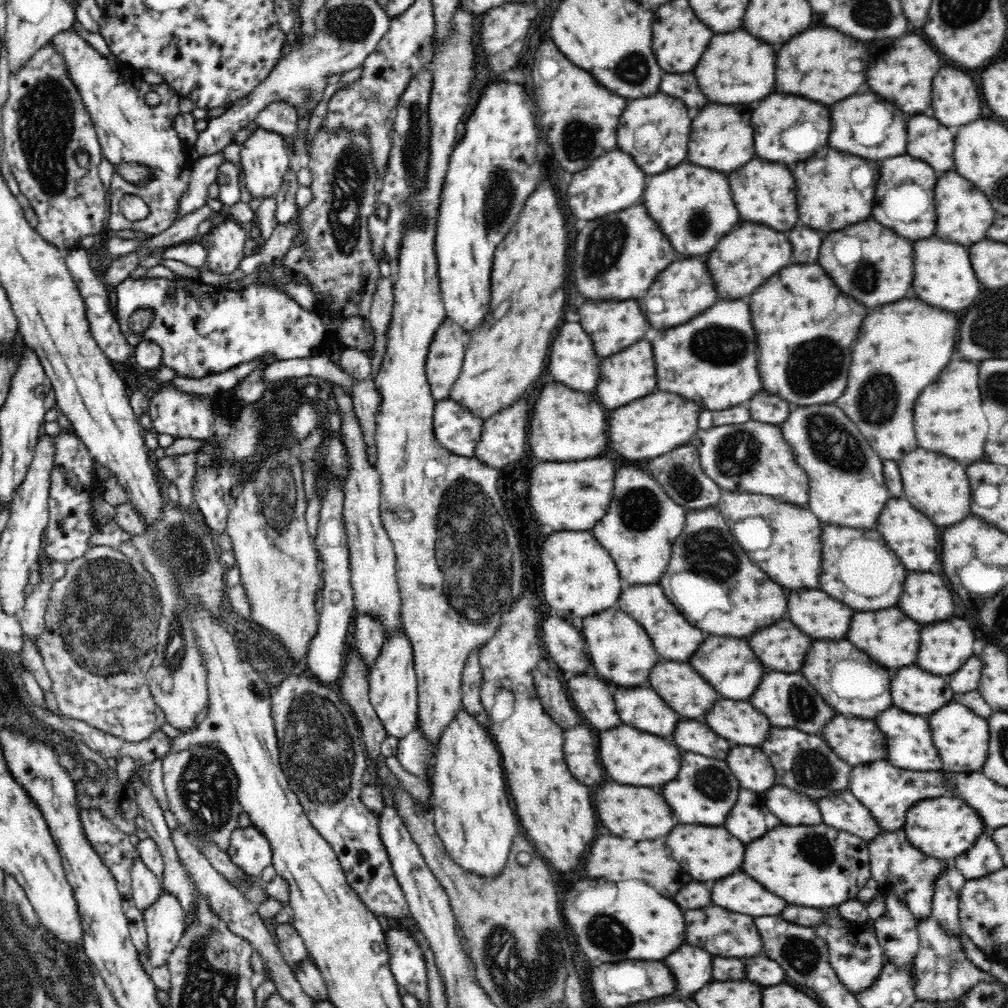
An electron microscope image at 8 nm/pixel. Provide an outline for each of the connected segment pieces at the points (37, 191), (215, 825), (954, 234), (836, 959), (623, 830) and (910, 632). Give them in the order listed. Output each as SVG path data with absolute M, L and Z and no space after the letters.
M54 41L41 46L18 74L9 76L8 102L1 115L5 138L3 146L12 178L15 178L37 215L39 223L35 229L48 242L56 243L63 252L81 244L80 240L85 236L98 234L108 216L108 189L99 177L99 164L103 157L99 135L82 95L72 81L66 57Z
M194 743L184 749L170 751L161 758L161 761L168 808L174 815L183 836L190 839L197 848L200 846L200 842L210 843L210 845L218 847L220 851L228 852L232 832L238 828L240 815L245 813L244 806L239 800L240 780L228 755L214 743Z
M956 170L946 171L936 184L936 206L938 206L938 230L936 236L938 238L948 238L952 242L960 242L960 244L974 244L986 238L986 232L994 220L996 210L992 208L988 196L972 186L972 182L968 182L966 178L962 178Z
M825 910L829 913L826 922L820 926L814 926L816 934L826 941L829 950L829 961L838 978L844 986L851 992L856 994L863 993L864 990L870 991L870 988L875 985L876 980L880 976L880 972L888 961L884 961L884 949L878 942L877 936L870 929L856 932L850 925L850 921L840 917L838 910Z
M604 784L596 792L596 806L598 814L610 832L614 832L620 838L632 838L636 842L642 840L658 840L672 832L672 828L678 824L666 798L652 788L646 786L622 786L622 784Z
M900 608L876 610L876 612L860 612L854 616L852 626L848 630L848 640L872 656L886 668L902 668L916 664L918 646L920 646L920 624L908 618Z

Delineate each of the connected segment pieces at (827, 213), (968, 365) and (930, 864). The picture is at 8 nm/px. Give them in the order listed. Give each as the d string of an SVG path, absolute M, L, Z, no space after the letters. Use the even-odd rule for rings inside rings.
M832 146L818 150L812 158L806 158L804 162L798 162L794 166L794 174L796 174L798 188L800 188L800 220L816 230L840 230L848 224L856 224L856 222L862 222L868 216L872 216L874 192L872 192L870 200L858 198L860 194L854 190L854 186L848 186L850 170L856 164L864 164L864 162L866 162L864 158L846 154Z
M952 360L946 370L930 384L914 404L914 426L918 444L926 450L946 454L960 462L976 462L984 458L984 442L988 422L982 410L982 394L978 388L978 366L972 362Z
M902 830L886 832L884 836L880 836L869 844L869 853L872 877L878 882L881 890L898 895L917 921L926 921L930 918L936 881L950 866L955 866L954 860L930 858L928 854L924 854L916 846L912 846Z

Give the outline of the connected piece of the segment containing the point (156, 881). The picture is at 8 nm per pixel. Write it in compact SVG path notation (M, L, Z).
M140 856L136 857L130 865L130 878L133 906L144 911L159 895L163 879L156 876Z

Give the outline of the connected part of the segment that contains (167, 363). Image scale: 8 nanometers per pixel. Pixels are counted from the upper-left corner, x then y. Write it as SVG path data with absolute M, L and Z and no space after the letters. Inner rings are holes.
M128 277L122 279L122 282L117 282L115 290L118 327L122 337L133 349L140 341L157 344L161 348L161 366L170 368L178 378L208 378L214 374L228 372L244 362L256 360L262 354L276 354L279 360L320 357L325 354L323 347L331 339L338 341L345 348L364 352L370 359L374 356L376 336L369 320L365 320L363 316L346 316L330 320L326 314L317 310L304 310L293 298L272 285L253 283L244 289L232 291L187 278L169 280L161 277ZM136 310L152 312L152 324L142 333L132 332L129 328L129 319Z

